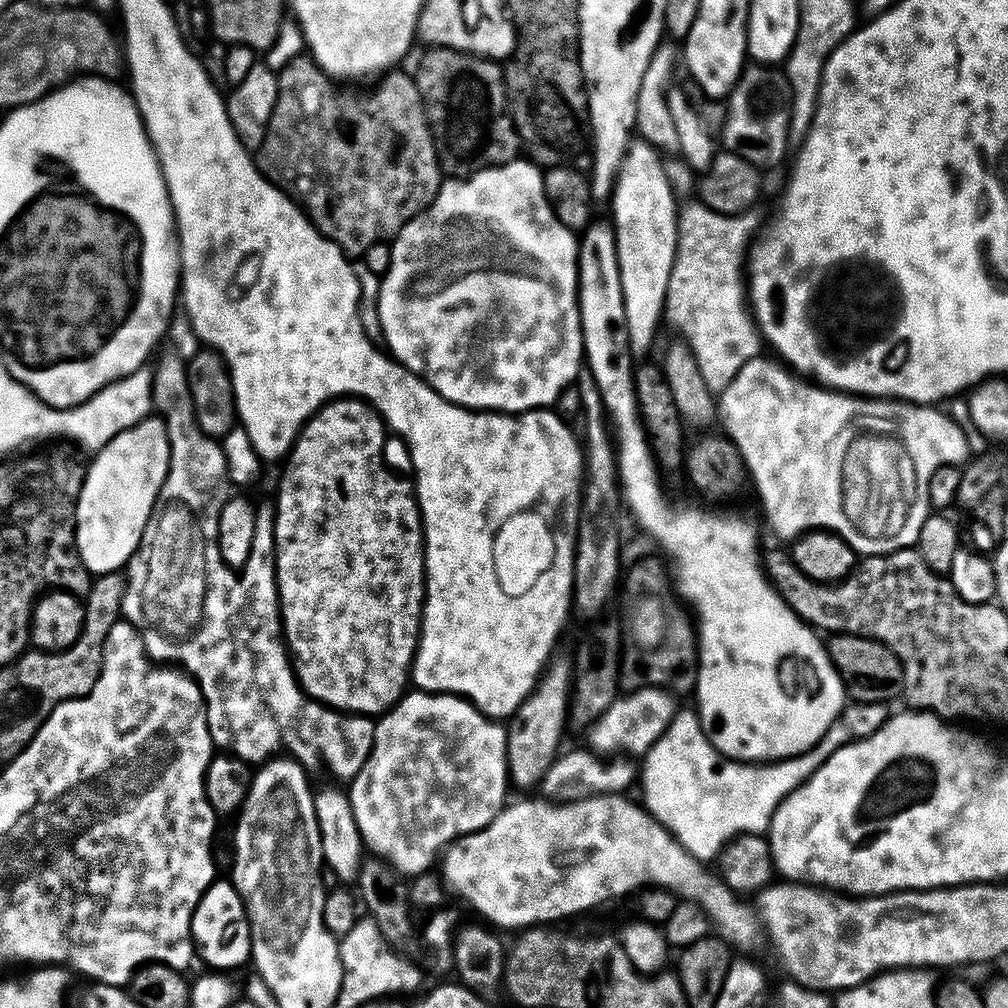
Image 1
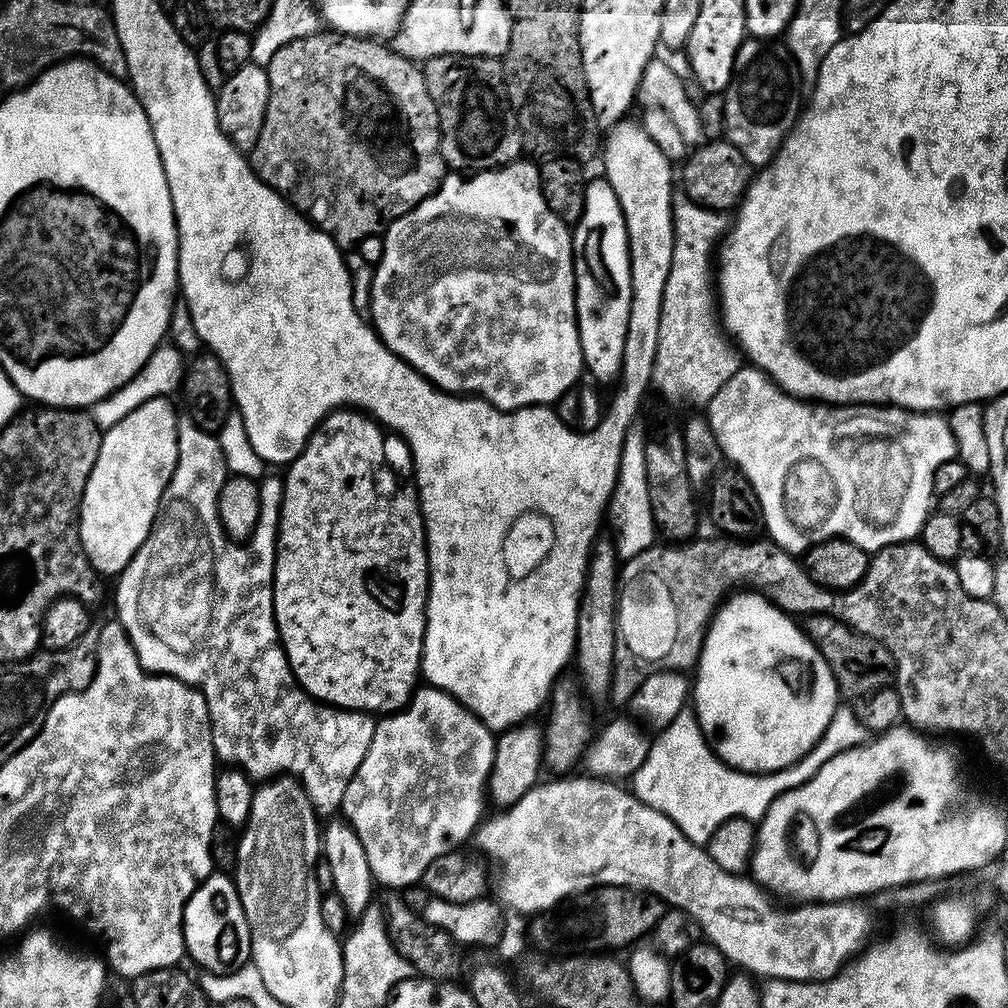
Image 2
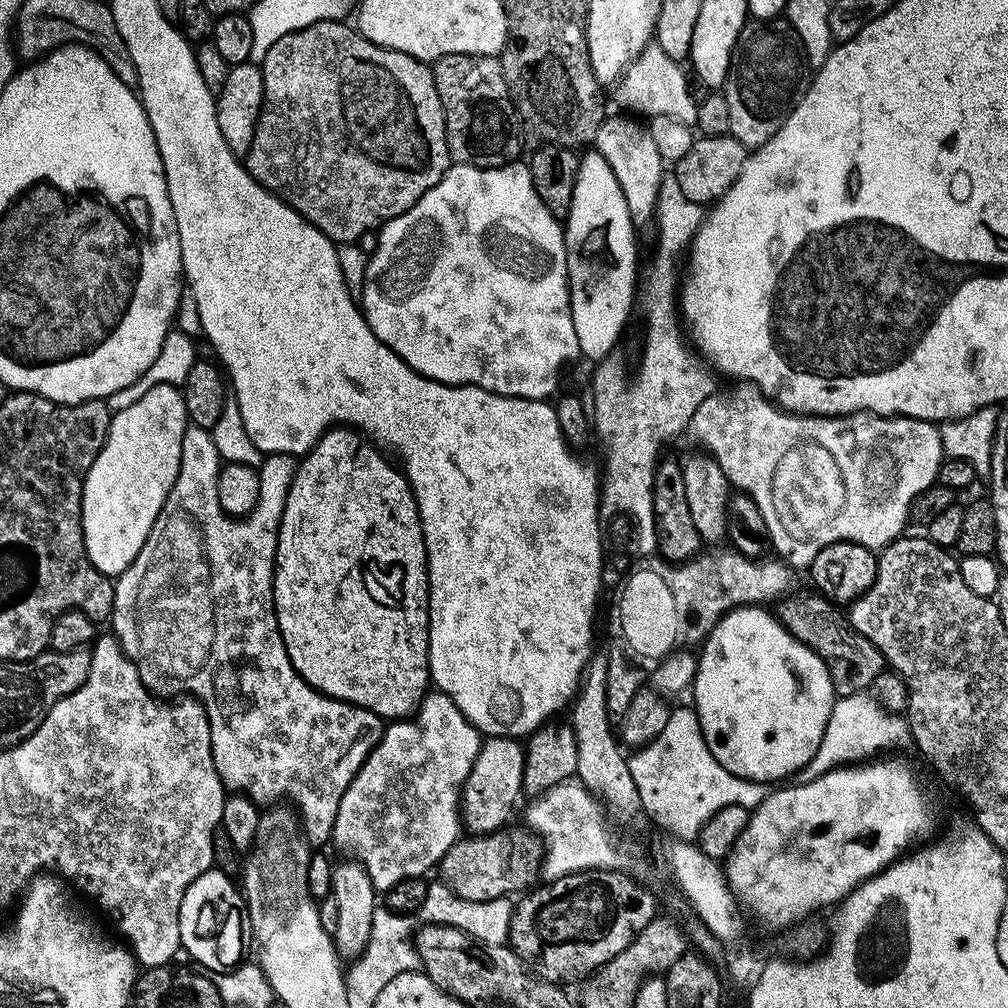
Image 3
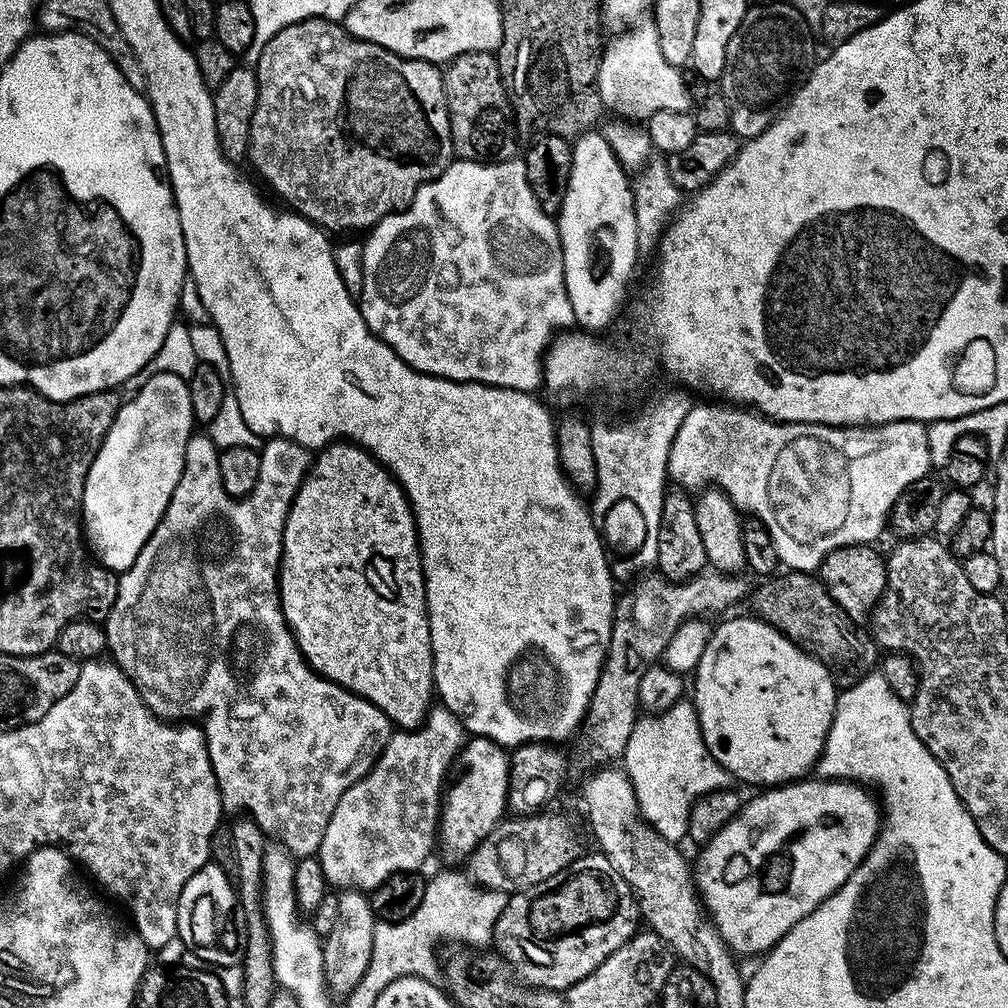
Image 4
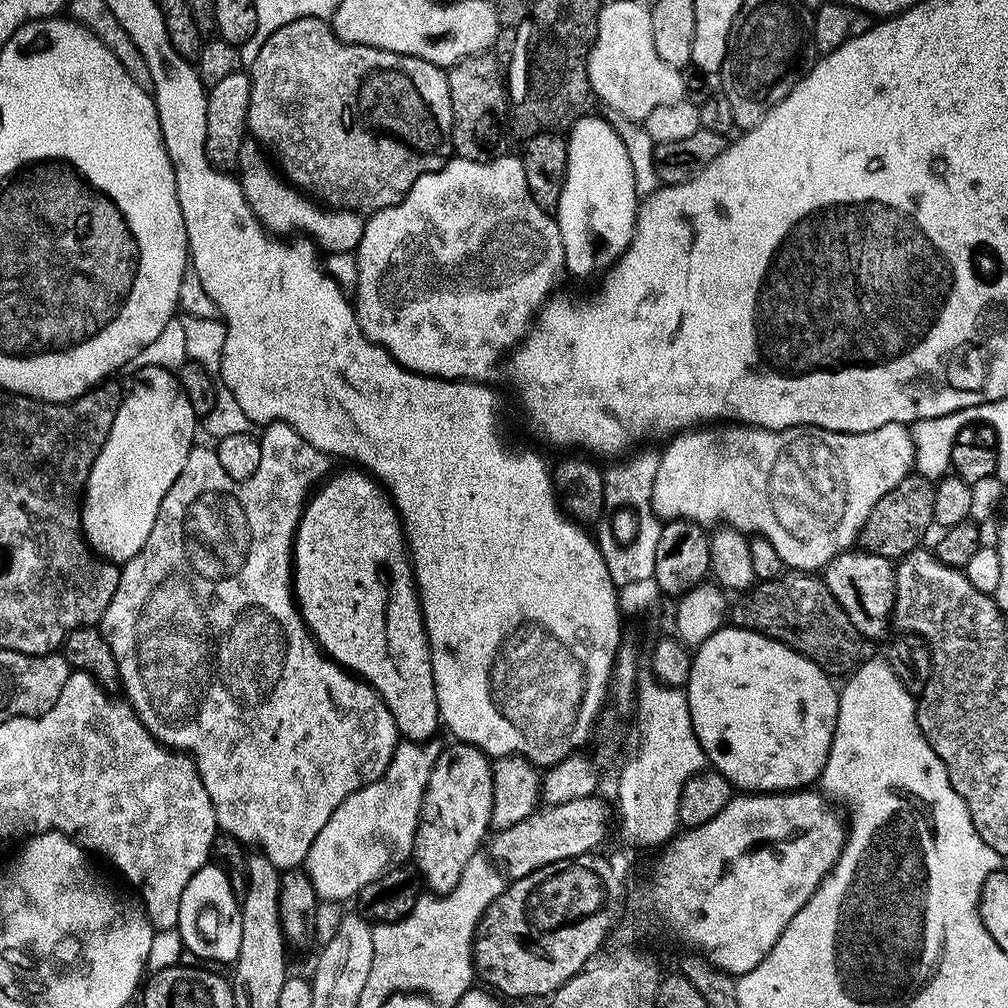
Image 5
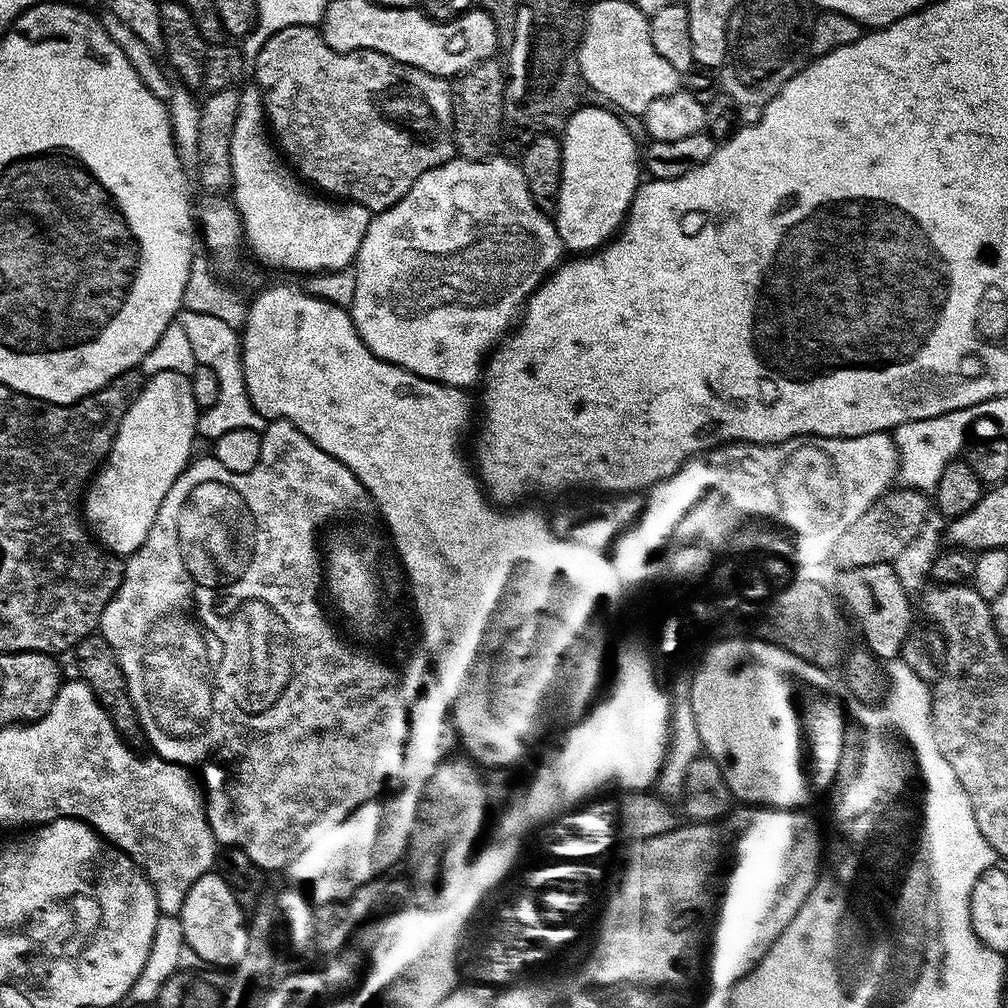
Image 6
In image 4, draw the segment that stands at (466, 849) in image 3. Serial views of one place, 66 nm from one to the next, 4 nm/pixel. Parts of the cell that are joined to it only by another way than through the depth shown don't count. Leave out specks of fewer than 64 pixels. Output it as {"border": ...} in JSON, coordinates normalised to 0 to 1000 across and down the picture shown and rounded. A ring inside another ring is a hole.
{"border":[[[542,807],[508,810],[492,817],[463,852],[466,871],[480,882],[508,888],[541,874],[560,861],[568,848],[567,823],[560,811]]]}

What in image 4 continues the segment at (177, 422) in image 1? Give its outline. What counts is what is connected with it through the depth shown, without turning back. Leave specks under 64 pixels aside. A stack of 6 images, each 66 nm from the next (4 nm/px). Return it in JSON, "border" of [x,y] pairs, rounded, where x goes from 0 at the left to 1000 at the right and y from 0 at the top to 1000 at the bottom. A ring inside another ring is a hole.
{"border":[[[191,431],[188,436],[187,436],[187,441],[185,442],[185,454],[183,455],[183,465],[181,466],[181,474],[177,478],[177,482],[173,482],[173,490],[169,494],[169,498],[165,502],[165,506],[161,510],[161,514],[157,518],[157,522],[153,526],[153,530],[149,530],[149,534],[145,538],[145,542],[141,542],[139,544],[139,549],[137,550],[137,554],[133,554],[133,562],[129,562],[121,570],[118,572],[117,578],[115,580],[115,592],[113,593],[113,601],[109,606],[107,606],[105,614],[102,616],[101,622],[103,628],[105,629],[105,633],[107,634],[107,647],[109,648],[110,654],[117,660],[119,664],[122,665],[128,673],[131,675],[131,680],[135,682],[137,685],[137,688],[141,692],[141,696],[145,696],[145,700],[151,705],[154,710],[158,710],[160,714],[164,716],[197,716],[202,723],[202,731],[204,732],[204,736],[206,737],[206,747],[208,748],[208,756],[210,757],[210,763],[212,764],[212,768],[214,769],[214,779],[218,781],[218,797],[221,799],[223,803],[226,802],[228,805],[232,806],[231,808],[241,808],[243,811],[249,811],[251,815],[255,817],[256,820],[262,825],[263,829],[266,831],[273,831],[277,836],[281,837],[283,841],[286,842],[287,845],[290,846],[291,850],[299,851],[299,850],[313,850],[317,843],[317,836],[319,835],[319,831],[323,827],[323,819],[327,815],[327,812],[331,808],[331,800],[335,800],[335,796],[339,792],[339,788],[343,788],[343,784],[347,784],[347,780],[351,780],[351,776],[355,776],[359,773],[363,767],[367,765],[369,761],[373,759],[373,753],[379,748],[379,744],[383,740],[383,736],[385,733],[389,731],[389,727],[391,725],[391,719],[388,714],[385,713],[385,709],[380,706],[378,702],[375,700],[371,700],[365,695],[363,692],[359,692],[355,688],[351,688],[347,684],[340,683],[339,681],[335,681],[331,676],[323,674],[321,671],[317,671],[313,668],[312,664],[309,663],[308,660],[305,659],[302,655],[302,651],[298,647],[298,643],[294,639],[294,635],[290,632],[290,626],[286,624],[286,618],[282,616],[282,610],[280,609],[280,601],[278,600],[278,551],[280,550],[280,530],[282,529],[282,523],[284,522],[284,514],[288,510],[288,502],[292,498],[292,494],[296,490],[296,486],[298,485],[298,479],[302,477],[303,472],[306,471],[307,464],[310,463],[311,453],[308,451],[307,445],[301,444],[296,438],[292,438],[291,437],[285,437],[283,433],[272,433],[269,434],[257,445],[258,449],[258,469],[256,470],[256,478],[252,482],[252,486],[247,492],[233,493],[228,490],[224,490],[224,486],[220,482],[220,470],[216,466],[216,458],[218,457],[218,448],[212,442],[212,438],[210,438],[209,433],[205,431]],[[214,516],[218,516],[218,518],[222,518],[222,516],[226,516],[226,520],[228,520],[228,524],[224,524],[222,526],[222,532],[220,534],[224,534],[224,540],[220,542],[222,546],[216,546],[218,550],[240,550],[240,560],[242,558],[246,558],[244,554],[248,554],[250,558],[246,558],[244,562],[248,562],[248,567],[252,569],[254,567],[254,587],[268,587],[268,607],[264,607],[264,609],[260,609],[260,619],[262,621],[258,621],[258,619],[254,619],[254,617],[238,617],[238,619],[234,619],[234,621],[218,621],[218,637],[220,637],[220,641],[218,641],[218,651],[212,655],[212,659],[210,659],[210,677],[208,675],[204,675],[204,661],[206,661],[206,655],[208,655],[208,643],[210,643],[210,631],[208,631],[208,627],[210,627],[210,617],[208,617],[208,609],[206,609],[206,603],[204,603],[204,595],[202,595],[202,589],[200,589],[200,583],[198,583],[198,577],[196,575],[204,575],[204,562],[212,556],[212,554],[206,554],[206,550],[212,550],[212,548],[206,548],[206,544],[210,542],[208,540],[208,528],[202,528],[202,526],[198,526],[198,522],[202,522],[202,520],[208,520],[208,518],[214,518]]]}

